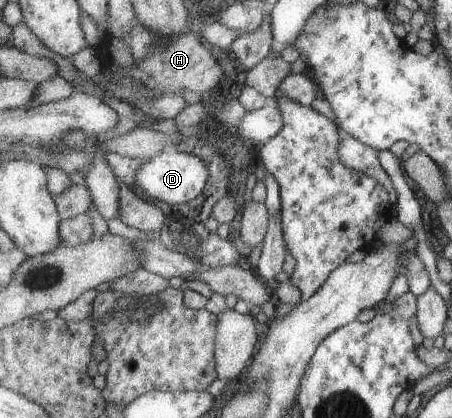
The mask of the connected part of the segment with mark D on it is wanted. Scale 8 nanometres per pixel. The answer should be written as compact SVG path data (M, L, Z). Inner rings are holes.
M160 152L137 171L136 181L149 197L174 205L189 203L203 194L209 178L209 165L205 165L203 159L197 155L186 152L173 152L172 154Z

